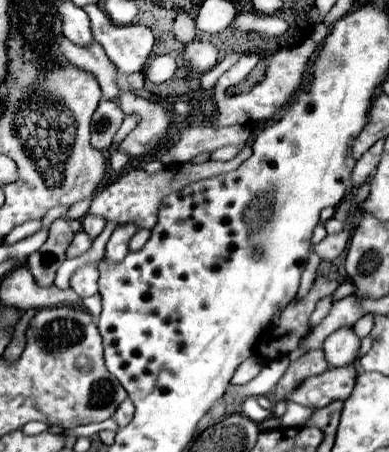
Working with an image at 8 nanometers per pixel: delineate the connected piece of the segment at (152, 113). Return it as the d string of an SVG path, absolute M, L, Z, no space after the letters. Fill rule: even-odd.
M121 85L123 93L119 95L119 105L125 113L133 113L139 117L137 127L125 137L125 141L117 147L119 153L127 153L129 157L141 157L155 149L159 141L165 137L169 127L169 109L162 102L135 97Z

